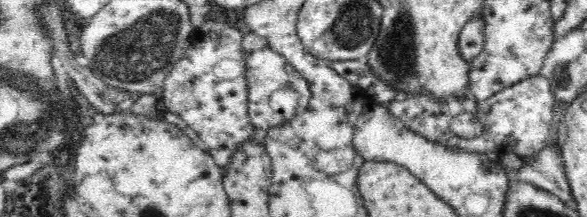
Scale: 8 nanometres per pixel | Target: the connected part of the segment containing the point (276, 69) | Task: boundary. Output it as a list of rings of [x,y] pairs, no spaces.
[[[268,46],[248,53],[248,55],[246,55],[246,68],[245,77],[248,88],[248,115],[254,127],[268,131],[271,127],[279,126],[286,122],[286,119],[274,117],[276,111],[272,109],[272,95],[274,95],[276,91],[288,89],[288,87],[290,87],[288,81],[298,81],[298,87],[309,87],[307,81],[303,79],[293,65],[290,65],[290,62],[288,62],[283,55],[276,53]]]

